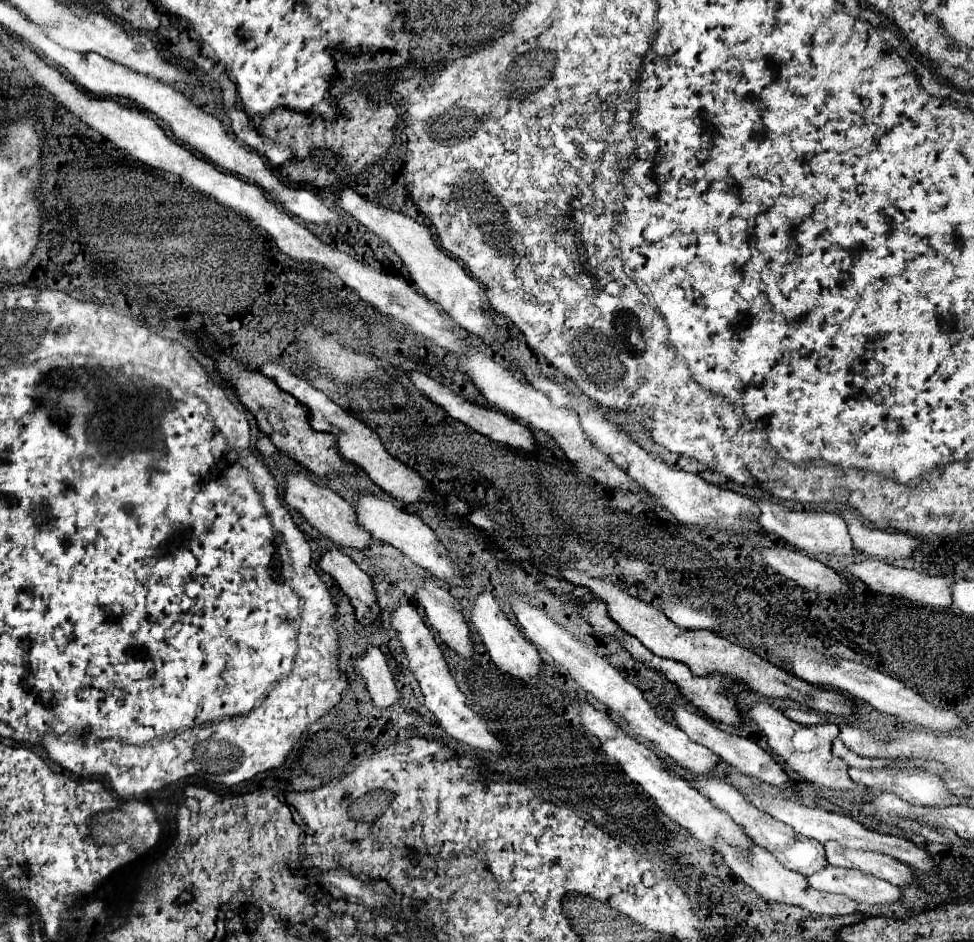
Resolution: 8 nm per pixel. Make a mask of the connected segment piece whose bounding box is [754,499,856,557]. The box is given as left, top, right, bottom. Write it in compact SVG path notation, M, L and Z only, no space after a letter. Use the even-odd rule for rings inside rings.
M754 499L754 501L760 507L758 523L764 533L774 535L776 539L782 539L810 555L828 553L828 555L836 555L836 557L850 557L856 553L856 549L852 547L848 529L846 529L846 521L840 515L824 513L824 511L792 511L792 509L786 509L784 505L772 503L772 501L764 501L764 499Z

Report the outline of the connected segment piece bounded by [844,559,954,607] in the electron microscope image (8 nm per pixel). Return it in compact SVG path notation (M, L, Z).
M866 559L866 561L844 561L844 571L850 573L852 577L860 579L868 589L884 593L884 595L894 595L894 597L904 597L916 603L924 603L928 607L950 607L950 595L948 595L948 583L954 579L950 577L928 577L912 569L900 569L894 565L888 565L880 559Z

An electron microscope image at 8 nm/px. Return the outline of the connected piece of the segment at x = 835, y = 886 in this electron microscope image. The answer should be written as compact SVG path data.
M826 865L814 875L808 875L806 881L812 889L846 895L868 905L890 905L900 901L900 889L896 885L858 869Z

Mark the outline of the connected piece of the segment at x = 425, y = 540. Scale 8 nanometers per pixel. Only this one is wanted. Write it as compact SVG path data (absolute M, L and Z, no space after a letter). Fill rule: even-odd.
M364 493L354 501L354 511L356 511L356 523L362 529L366 529L374 541L384 541L384 543L394 545L404 555L408 555L412 559L412 563L416 563L418 567L430 571L436 577L446 579L450 585L464 585L460 567L456 567L448 559L448 551L438 543L434 531L430 527L426 527L416 515L404 513L404 511L396 509L390 501L380 499L376 495L370 495L370 493Z

